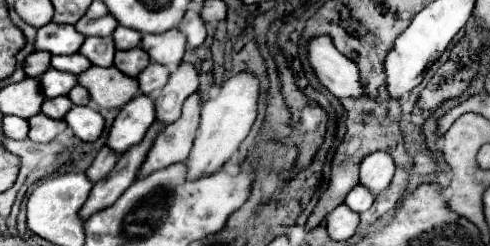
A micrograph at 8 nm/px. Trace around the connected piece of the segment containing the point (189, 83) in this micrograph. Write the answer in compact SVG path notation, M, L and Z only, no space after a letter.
M180 63L172 71L166 87L156 97L156 119L164 125L174 123L180 117L182 103L198 89L198 71L192 63Z

